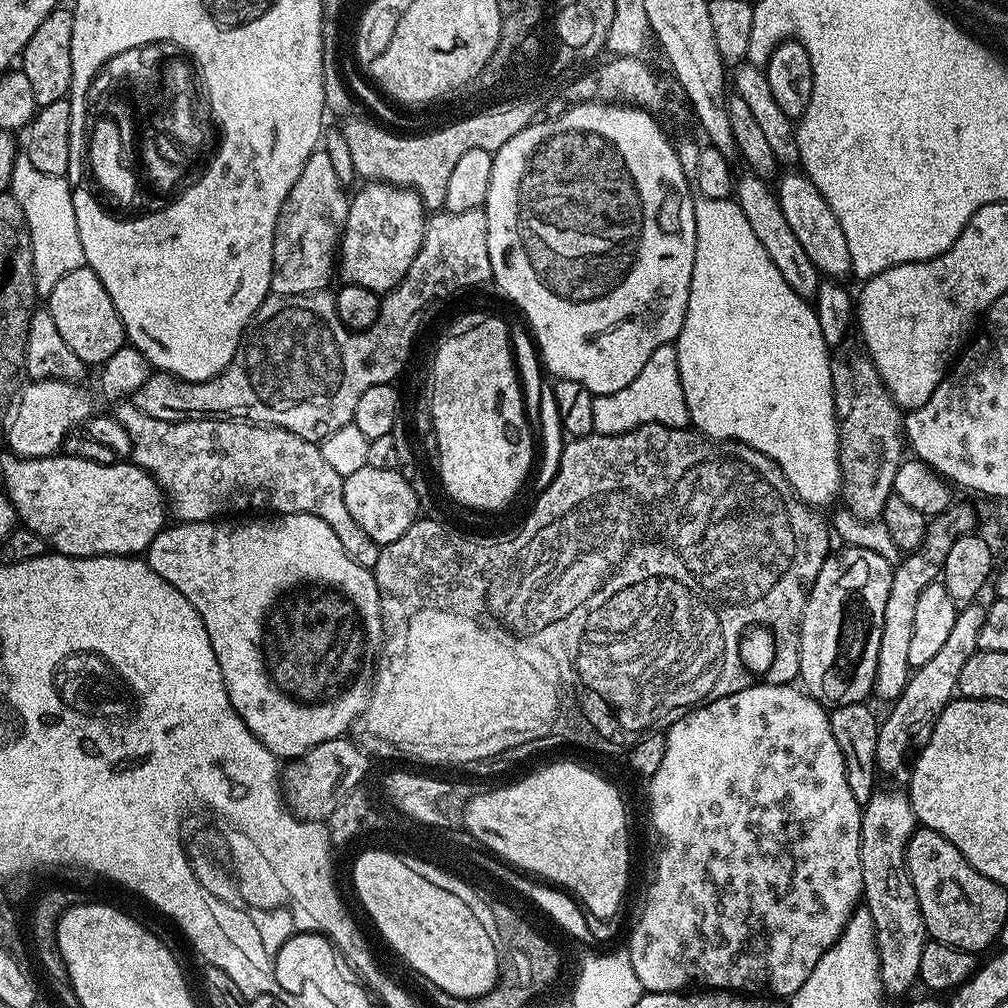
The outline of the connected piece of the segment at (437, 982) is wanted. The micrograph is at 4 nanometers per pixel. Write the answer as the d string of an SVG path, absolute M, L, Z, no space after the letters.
M381 854L364 856L357 864L356 877L350 884L356 888L356 896L376 923L381 938L434 987L468 1002L475 1002L498 987L500 952L496 949L497 937L480 928L480 924L472 920L472 912L468 912L456 896L448 896L448 892L424 884L420 876L412 876L398 856Z

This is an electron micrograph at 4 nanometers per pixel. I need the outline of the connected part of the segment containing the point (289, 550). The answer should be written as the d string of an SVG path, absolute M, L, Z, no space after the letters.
M286 512L272 514L267 518L269 520L217 518L173 523L173 528L171 526L161 528L156 533L156 537L148 543L146 559L154 570L154 574L158 574L163 580L170 582L170 586L174 586L174 590L181 592L190 602L190 606L194 606L194 610L198 610L198 614L206 626L206 634L210 634L210 646L214 646L214 654L218 658L218 666L222 670L222 678L226 682L230 702L234 706L234 710L238 710L242 722L246 722L246 726L254 730L255 736L262 741L267 741L269 745L284 744L288 740L288 732L280 727L284 724L284 708L288 708L288 720L296 727L297 753L303 754L311 750L315 744L329 739L330 721L324 720L324 708L315 708L311 699L306 698L305 689L303 692L300 687L303 684L304 687L311 685L316 680L324 680L322 654L324 647L332 641L332 632L336 632L336 624L340 624L340 620L344 620L344 612L348 612L348 608L344 608L344 596L340 596L340 588L344 588L344 575L346 574L344 564L348 564L353 557L347 551L343 552L342 544L331 526L324 520L318 520L319 517L313 516L309 512Z

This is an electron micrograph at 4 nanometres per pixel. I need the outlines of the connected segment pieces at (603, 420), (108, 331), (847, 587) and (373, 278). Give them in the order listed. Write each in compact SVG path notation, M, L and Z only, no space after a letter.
M671 343L658 346L654 354L642 366L642 371L630 386L614 394L593 396L594 426L597 436L617 436L640 424L664 424L667 428L683 428L689 423L688 402L684 396L684 386L680 377L678 354Z
M87 266L78 270L70 270L54 286L52 293L46 297L46 311L54 318L54 326L58 326L58 334L62 334L66 346L78 354L85 366L92 364L107 365L108 359L125 347L125 324L120 321L118 310L98 274Z
M865 548L840 550L837 556L829 555L824 561L816 581L809 587L808 600L800 615L798 651L800 653L799 679L809 696L825 706L862 704L873 695L876 687L878 650L882 646L886 598L892 585L893 565L882 554Z
M368 182L363 185L365 188L360 188L356 192L356 197L353 195L348 202L348 216L344 219L344 233L340 235L340 243L338 245L338 276L344 284L353 284L354 286L366 286L366 290L377 294L388 294L400 287L405 280L409 279L412 268L412 263L416 260L416 255L420 252L420 247L424 244L424 227L427 226L428 220L424 217L424 204L422 196L419 192L406 188L398 184L390 183L375 183Z

